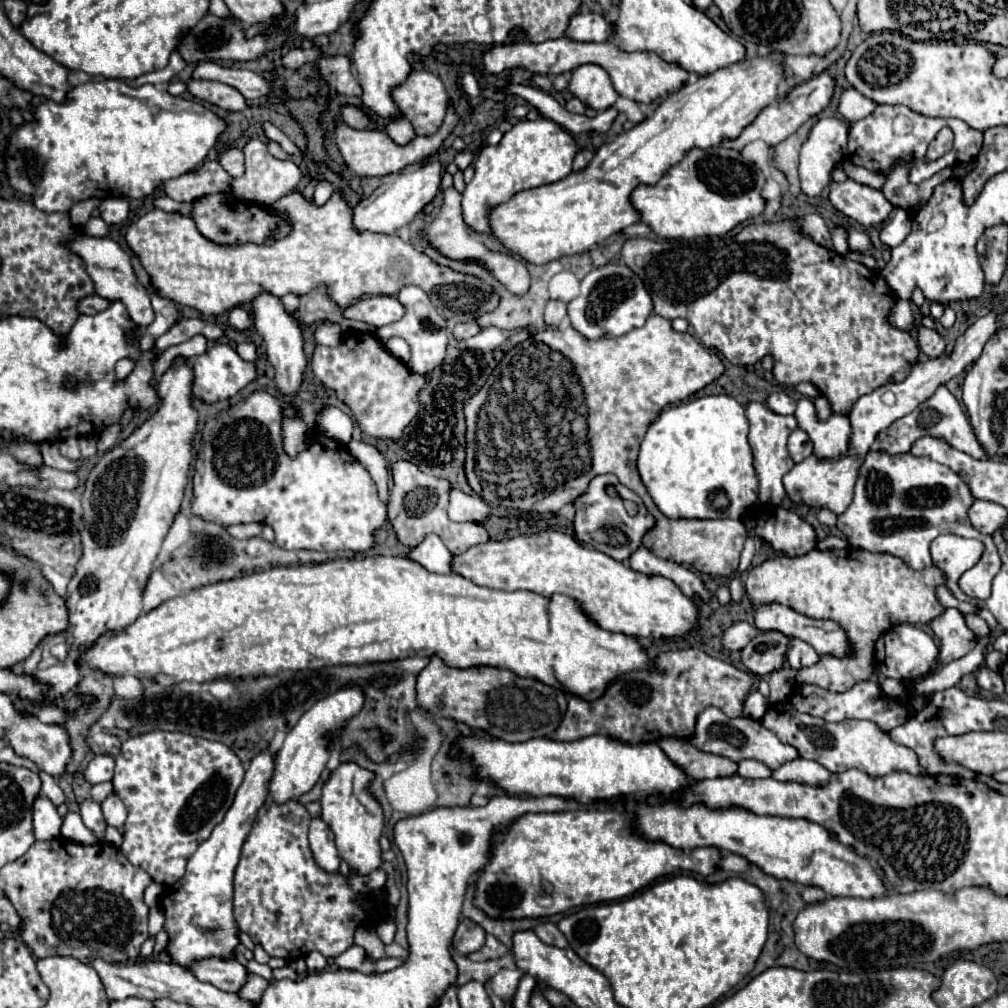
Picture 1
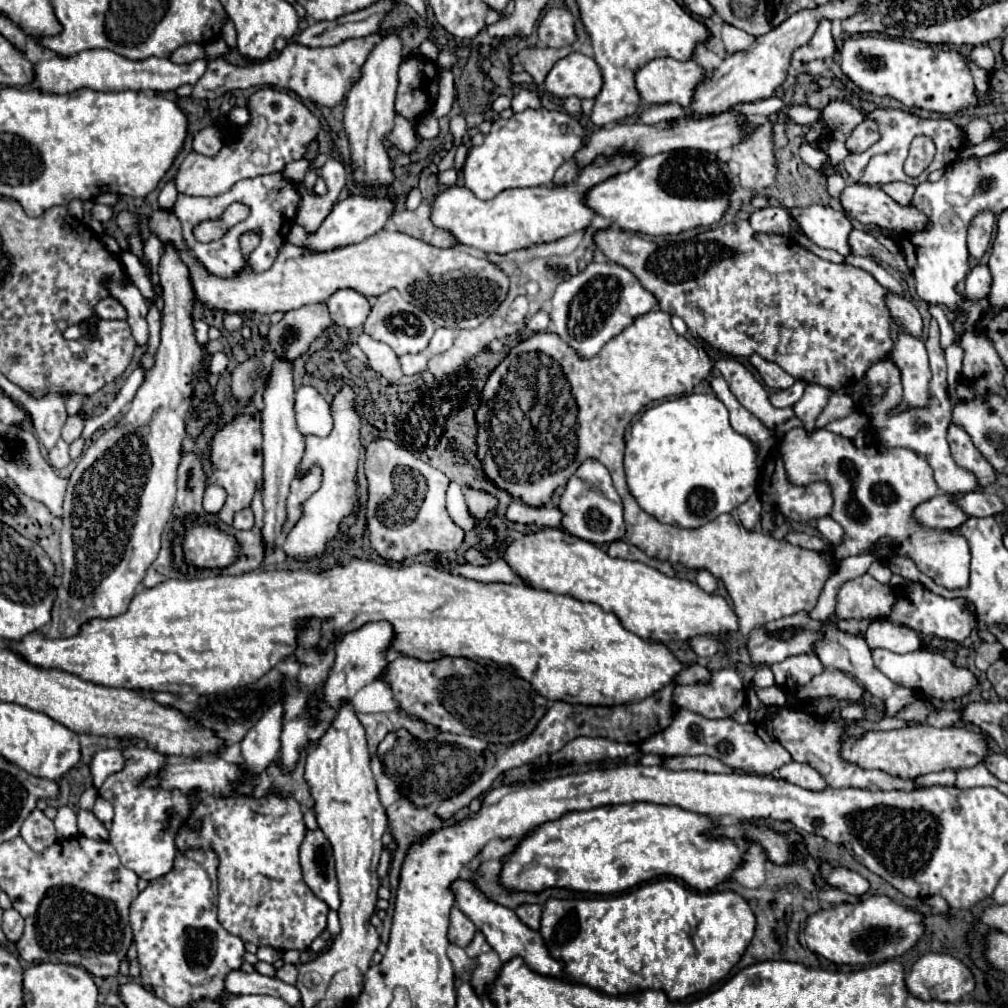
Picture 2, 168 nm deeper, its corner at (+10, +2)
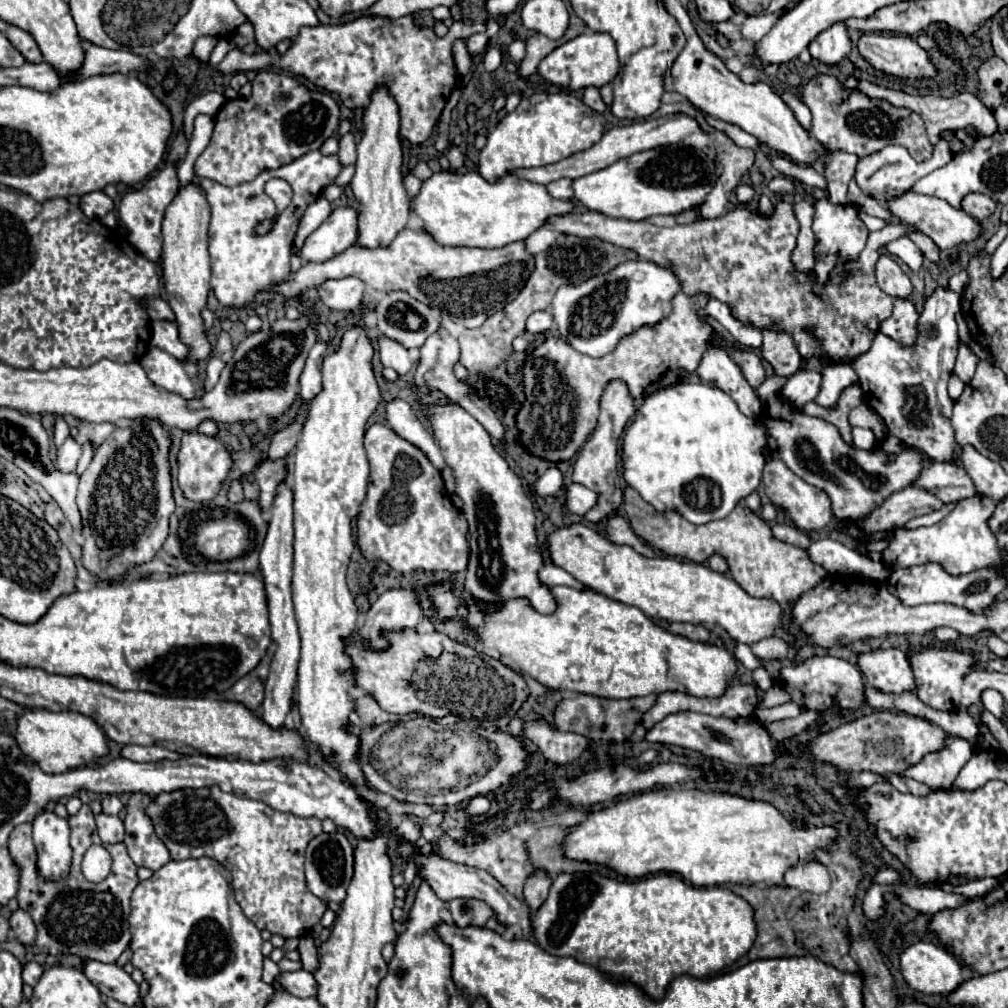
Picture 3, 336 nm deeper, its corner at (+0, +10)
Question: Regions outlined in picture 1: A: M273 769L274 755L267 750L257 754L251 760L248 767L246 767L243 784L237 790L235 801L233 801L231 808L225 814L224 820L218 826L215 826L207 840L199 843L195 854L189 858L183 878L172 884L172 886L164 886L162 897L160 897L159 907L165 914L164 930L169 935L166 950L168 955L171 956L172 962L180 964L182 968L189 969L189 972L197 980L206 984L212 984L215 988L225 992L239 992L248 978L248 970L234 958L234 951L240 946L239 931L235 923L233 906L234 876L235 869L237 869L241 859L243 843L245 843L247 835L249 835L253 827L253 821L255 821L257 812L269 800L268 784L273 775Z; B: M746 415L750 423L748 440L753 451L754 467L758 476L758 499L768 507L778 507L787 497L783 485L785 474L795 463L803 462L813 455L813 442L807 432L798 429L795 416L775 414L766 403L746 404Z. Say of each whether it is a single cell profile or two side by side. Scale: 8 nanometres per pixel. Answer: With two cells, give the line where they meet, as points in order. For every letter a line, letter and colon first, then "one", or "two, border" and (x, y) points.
A: two, border (233, 957), (211, 954), (208, 957), (194, 958), (188, 964), (188, 968)
B: two, border (797, 429), (787, 439), (788, 454), (796, 462)

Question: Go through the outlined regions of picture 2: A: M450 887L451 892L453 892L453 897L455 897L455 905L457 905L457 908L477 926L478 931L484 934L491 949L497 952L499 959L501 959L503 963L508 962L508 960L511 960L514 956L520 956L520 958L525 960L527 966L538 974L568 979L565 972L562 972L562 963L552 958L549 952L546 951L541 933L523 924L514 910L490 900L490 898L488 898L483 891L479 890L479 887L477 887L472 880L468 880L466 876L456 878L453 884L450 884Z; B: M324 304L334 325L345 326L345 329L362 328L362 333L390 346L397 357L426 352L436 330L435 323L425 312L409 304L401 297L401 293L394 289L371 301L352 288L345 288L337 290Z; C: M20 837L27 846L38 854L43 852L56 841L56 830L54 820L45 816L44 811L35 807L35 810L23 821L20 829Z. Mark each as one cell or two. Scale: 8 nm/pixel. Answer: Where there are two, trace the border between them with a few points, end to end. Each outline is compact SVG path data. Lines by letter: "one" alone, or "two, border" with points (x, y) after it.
A: one
B: two, border (372, 301), (369, 313), (362, 327)
C: one

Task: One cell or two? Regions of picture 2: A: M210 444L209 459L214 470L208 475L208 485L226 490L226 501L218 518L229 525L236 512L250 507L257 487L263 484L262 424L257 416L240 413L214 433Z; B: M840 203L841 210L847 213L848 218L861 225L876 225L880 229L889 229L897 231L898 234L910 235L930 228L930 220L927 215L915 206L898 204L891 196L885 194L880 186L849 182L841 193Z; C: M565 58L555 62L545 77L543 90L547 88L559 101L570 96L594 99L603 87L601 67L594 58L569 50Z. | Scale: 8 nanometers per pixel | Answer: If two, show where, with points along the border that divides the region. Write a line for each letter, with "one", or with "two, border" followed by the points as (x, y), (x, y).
A: one
B: one
C: one

